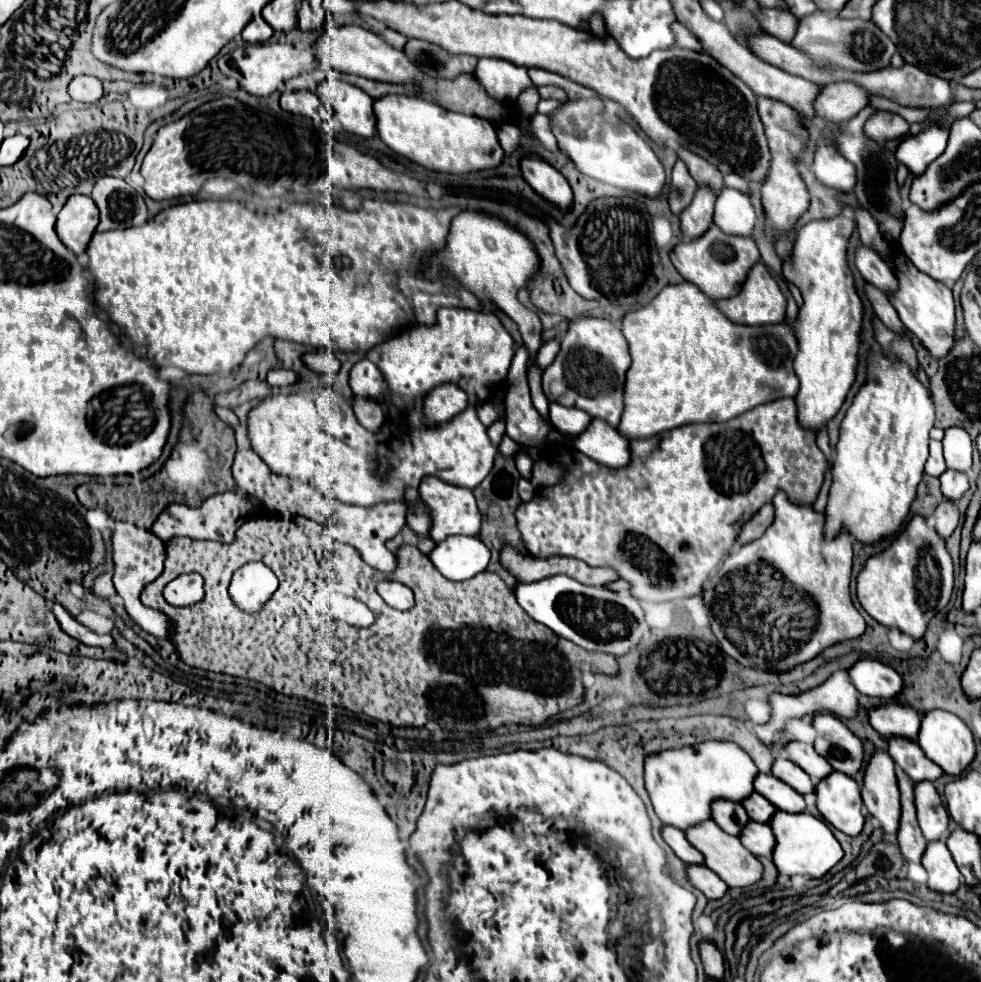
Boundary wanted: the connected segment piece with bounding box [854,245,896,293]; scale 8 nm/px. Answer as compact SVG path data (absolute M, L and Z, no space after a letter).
M858 245L854 255L856 255L854 263L868 283L872 281L884 293L896 289L896 277L892 275L890 267L880 259L880 255L876 251L872 251L866 245Z

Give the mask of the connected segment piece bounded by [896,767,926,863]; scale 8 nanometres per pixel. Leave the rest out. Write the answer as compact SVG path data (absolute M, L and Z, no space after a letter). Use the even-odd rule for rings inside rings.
M896 769L898 787L900 787L900 803L902 803L902 815L900 815L900 827L898 827L898 849L904 855L906 861L920 863L920 851L926 847L926 839L918 827L916 821L916 809L914 809L914 781Z

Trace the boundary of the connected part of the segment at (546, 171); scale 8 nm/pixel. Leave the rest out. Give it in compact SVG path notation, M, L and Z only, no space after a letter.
M526 157L520 161L520 167L524 179L540 197L554 203L560 211L568 211L574 205L574 195L566 177L552 165L542 159Z

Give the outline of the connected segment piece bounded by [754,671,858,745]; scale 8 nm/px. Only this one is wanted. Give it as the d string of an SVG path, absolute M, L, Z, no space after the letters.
M836 671L832 673L822 685L808 689L804 693L798 695L784 695L784 693L770 693L768 695L768 703L770 703L770 721L764 725L756 725L754 731L756 735L766 743L772 745L774 743L774 733L778 729L784 727L784 721L790 717L802 717L802 715L814 715L818 711L830 711L838 717L852 717L856 715L856 703L858 703L858 691L856 687L852 687L848 673L846 671Z

